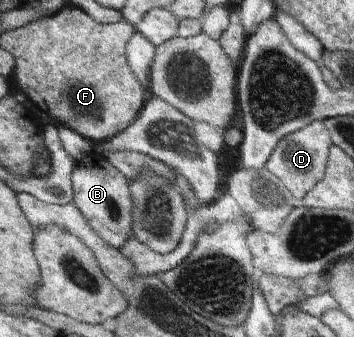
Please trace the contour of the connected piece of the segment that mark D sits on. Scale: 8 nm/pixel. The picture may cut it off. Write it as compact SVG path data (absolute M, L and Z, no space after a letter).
M323 121L311 122L309 126L289 134L271 152L269 160L265 162L265 169L271 172L291 192L296 201L303 199L323 179L326 172L329 148L332 141Z

